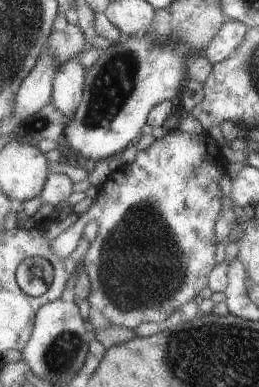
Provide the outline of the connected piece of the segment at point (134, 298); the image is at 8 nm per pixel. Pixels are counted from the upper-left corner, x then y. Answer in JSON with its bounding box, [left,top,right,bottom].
[49,129,229,331]

